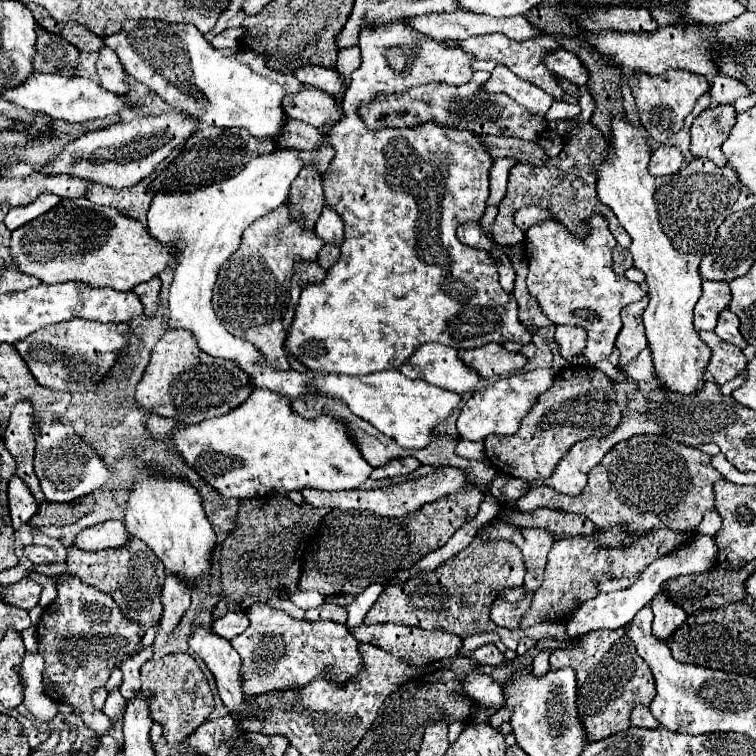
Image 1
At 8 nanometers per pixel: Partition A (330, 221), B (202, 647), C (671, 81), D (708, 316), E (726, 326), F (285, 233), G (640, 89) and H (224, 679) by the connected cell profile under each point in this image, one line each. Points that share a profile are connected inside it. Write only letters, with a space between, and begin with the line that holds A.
A
B H
C G
D
E
F

